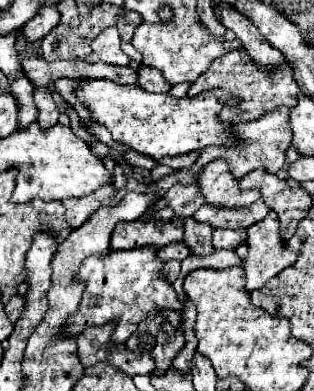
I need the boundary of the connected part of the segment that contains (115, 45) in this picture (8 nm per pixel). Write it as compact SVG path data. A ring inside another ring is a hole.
M115 28L103 30L91 44L93 54L89 62L105 62L105 64L115 64L115 66L127 66L129 58L121 50L121 40L119 32Z

